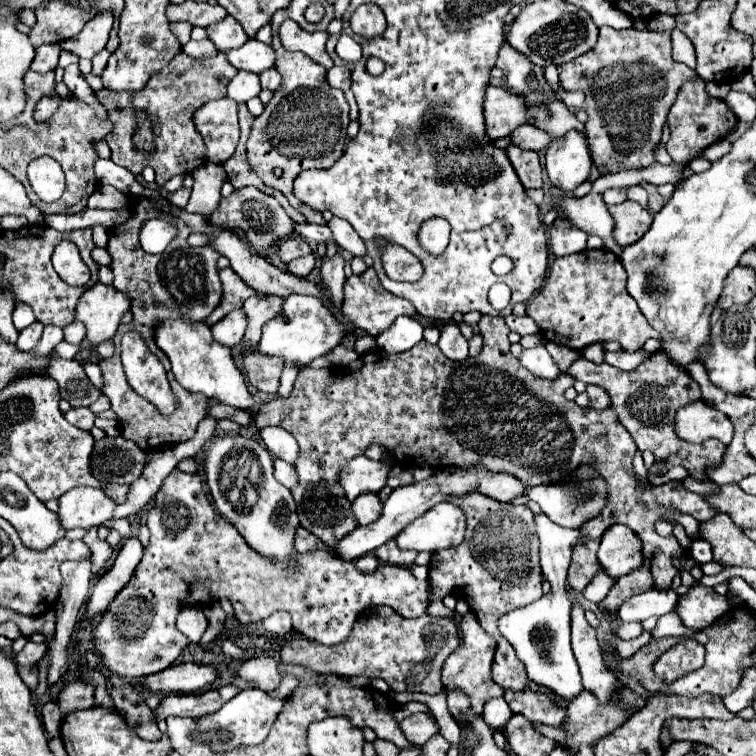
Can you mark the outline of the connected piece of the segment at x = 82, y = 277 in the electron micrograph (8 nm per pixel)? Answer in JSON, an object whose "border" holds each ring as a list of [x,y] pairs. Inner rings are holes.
{"border":[[[63,240],[53,252],[53,268],[63,282],[69,286],[84,286],[90,279],[90,270],[82,261],[77,246]]]}

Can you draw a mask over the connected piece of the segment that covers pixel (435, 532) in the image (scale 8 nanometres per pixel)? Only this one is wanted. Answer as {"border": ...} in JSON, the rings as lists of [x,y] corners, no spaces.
{"border":[[[441,502],[411,522],[395,540],[401,550],[437,552],[461,544],[465,538],[467,520],[459,506]]]}

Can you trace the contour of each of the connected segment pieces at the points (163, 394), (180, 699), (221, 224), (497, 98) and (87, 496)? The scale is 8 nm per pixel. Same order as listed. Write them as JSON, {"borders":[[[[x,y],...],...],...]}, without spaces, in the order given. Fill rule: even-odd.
{"borders":[[[[127,332],[121,340],[121,346],[123,368],[131,388],[145,400],[153,402],[163,416],[173,414],[177,408],[177,398],[171,392],[163,364],[149,352],[137,332]]],[[[227,684],[223,688],[207,690],[203,694],[169,694],[163,698],[161,706],[155,710],[157,718],[167,718],[167,716],[189,716],[189,718],[199,718],[207,716],[211,712],[217,712],[227,700],[237,696],[241,688]]],[[[255,186],[235,190],[229,198],[221,198],[219,208],[215,210],[215,214],[211,214],[209,220],[215,228],[229,228],[229,230],[245,232],[245,238],[249,246],[253,248],[253,252],[261,256],[267,256],[269,252],[273,252],[277,244],[281,242],[281,238],[291,236],[295,228],[295,222],[287,216],[283,206],[273,196],[257,190]]],[[[489,86],[485,96],[485,124],[491,140],[509,136],[517,126],[527,122],[527,104],[521,94],[507,88]]],[[[79,486],[59,498],[59,518],[67,530],[105,526],[113,520],[115,506],[103,490]]]]}

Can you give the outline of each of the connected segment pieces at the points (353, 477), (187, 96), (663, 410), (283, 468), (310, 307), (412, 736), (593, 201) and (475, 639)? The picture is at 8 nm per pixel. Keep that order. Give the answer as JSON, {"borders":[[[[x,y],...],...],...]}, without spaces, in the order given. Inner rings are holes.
{"borders":[[[[357,456],[349,460],[347,466],[341,470],[341,478],[339,478],[347,498],[355,500],[365,490],[379,492],[387,484],[387,476],[393,466],[395,466],[393,460],[373,462],[367,456]]],[[[179,52],[167,68],[163,68],[159,74],[155,74],[149,84],[143,90],[137,92],[113,92],[113,90],[99,90],[95,92],[95,98],[107,108],[109,118],[113,120],[115,128],[111,134],[105,136],[109,148],[111,148],[111,160],[123,168],[127,168],[131,174],[141,176],[145,166],[151,166],[155,170],[155,182],[162,187],[169,179],[177,174],[185,174],[189,168],[197,168],[207,160],[205,156],[205,142],[201,140],[201,134],[195,130],[191,116],[197,108],[207,104],[209,100],[225,98],[229,80],[237,74],[237,68],[225,60],[225,52],[219,52],[213,58],[207,60],[193,60],[185,52]],[[133,110],[145,110],[151,116],[153,132],[155,132],[155,154],[143,154],[133,148]]],[[[663,352],[651,354],[637,370],[623,372],[609,364],[593,364],[585,358],[575,360],[567,372],[575,380],[603,386],[611,396],[611,408],[617,412],[619,422],[629,430],[639,450],[653,452],[655,460],[665,460],[665,468],[685,466],[693,478],[705,480],[705,466],[719,464],[725,454],[725,444],[719,440],[705,440],[701,444],[689,444],[681,440],[673,430],[675,410],[693,400],[701,400],[699,384],[679,366],[675,366]]],[[[273,458],[273,476],[285,488],[293,488],[297,484],[297,472],[295,472],[295,468],[289,462],[281,460],[281,458]]],[[[293,294],[293,296],[285,298],[283,312],[263,326],[263,336],[261,336],[261,342],[257,348],[265,356],[283,356],[285,358],[285,370],[282,372],[282,382],[280,382],[278,394],[288,397],[293,390],[297,372],[299,372],[297,364],[305,366],[313,358],[329,354],[335,346],[339,346],[343,342],[345,336],[347,336],[347,326],[343,326],[343,322],[337,320],[337,316],[331,312],[331,308],[323,300],[313,298],[313,296]]],[[[413,714],[401,724],[403,734],[407,736],[410,743],[423,746],[433,734],[439,732],[437,722],[429,714]]],[[[589,192],[583,198],[565,198],[561,204],[557,204],[559,214],[565,214],[577,228],[581,228],[587,234],[595,234],[605,242],[605,250],[611,250],[613,254],[621,254],[623,248],[613,240],[613,218],[607,212],[605,202],[601,200],[601,194]]],[[[467,612],[461,620],[459,620],[459,632],[461,632],[461,640],[463,644],[447,658],[445,666],[443,666],[443,684],[447,688],[459,688],[463,690],[469,698],[471,698],[471,704],[473,704],[473,710],[475,712],[483,712],[483,704],[485,700],[489,698],[495,698],[495,696],[503,696],[503,688],[499,684],[493,682],[491,678],[491,664],[493,664],[493,656],[495,656],[495,648],[497,648],[497,642],[479,626],[477,618]]]]}

